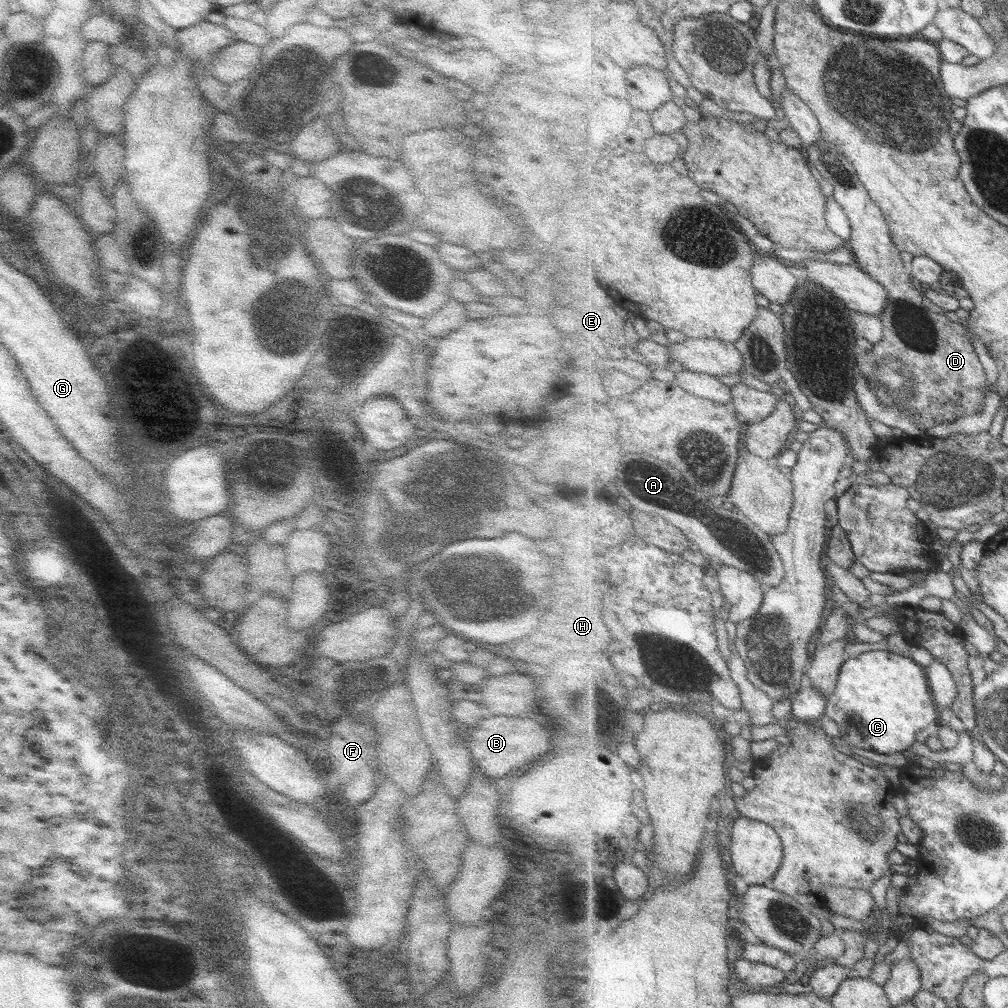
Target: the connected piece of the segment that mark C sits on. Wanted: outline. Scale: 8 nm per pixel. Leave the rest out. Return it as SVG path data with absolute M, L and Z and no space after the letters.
M874 650L847 660L825 715L840 726L851 745L880 754L902 753L918 742L922 730L939 725L934 696L926 667L888 650Z

